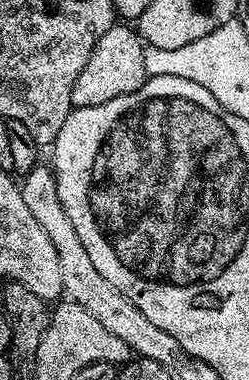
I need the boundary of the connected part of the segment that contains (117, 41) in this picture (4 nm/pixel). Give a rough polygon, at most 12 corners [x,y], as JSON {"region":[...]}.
{"region":[[132,26],[99,37],[71,89],[74,108],[135,93],[146,44]]}

